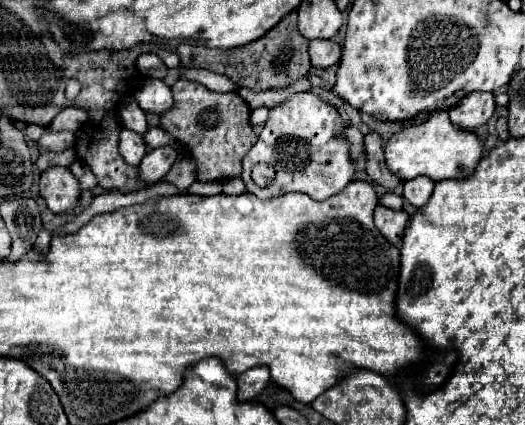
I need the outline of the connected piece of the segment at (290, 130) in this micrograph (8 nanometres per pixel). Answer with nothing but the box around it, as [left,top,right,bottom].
[241,92,355,200]

